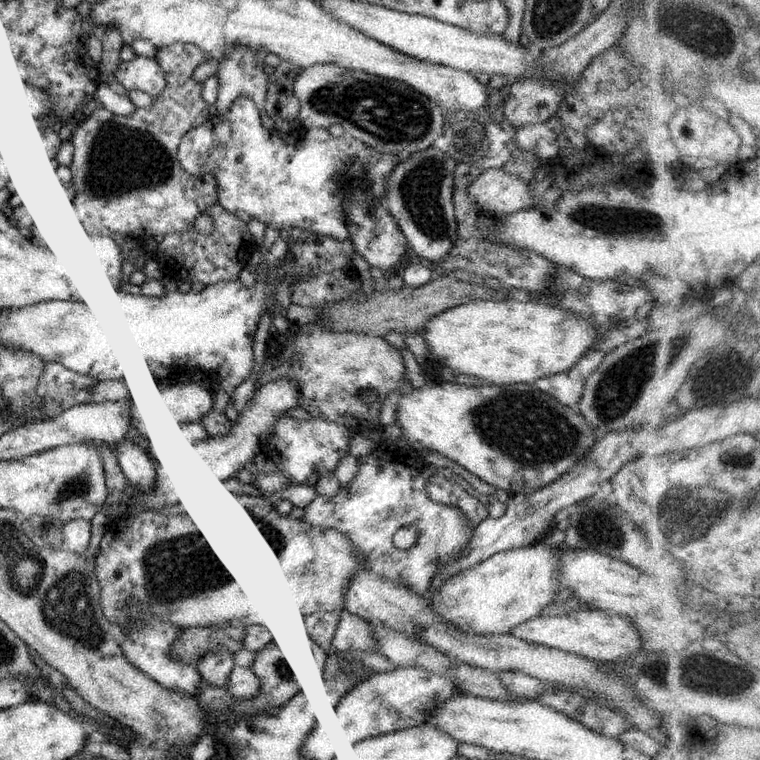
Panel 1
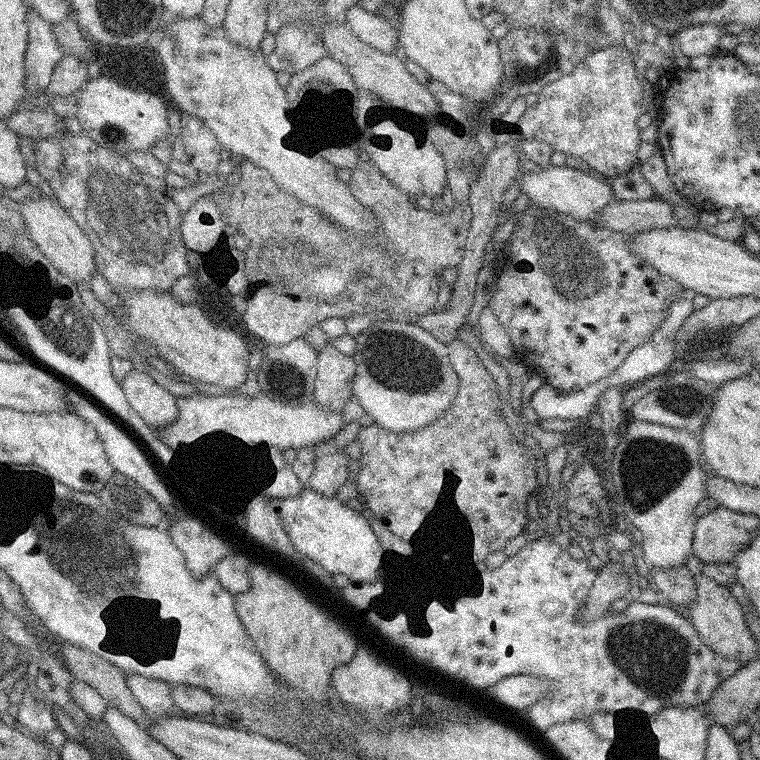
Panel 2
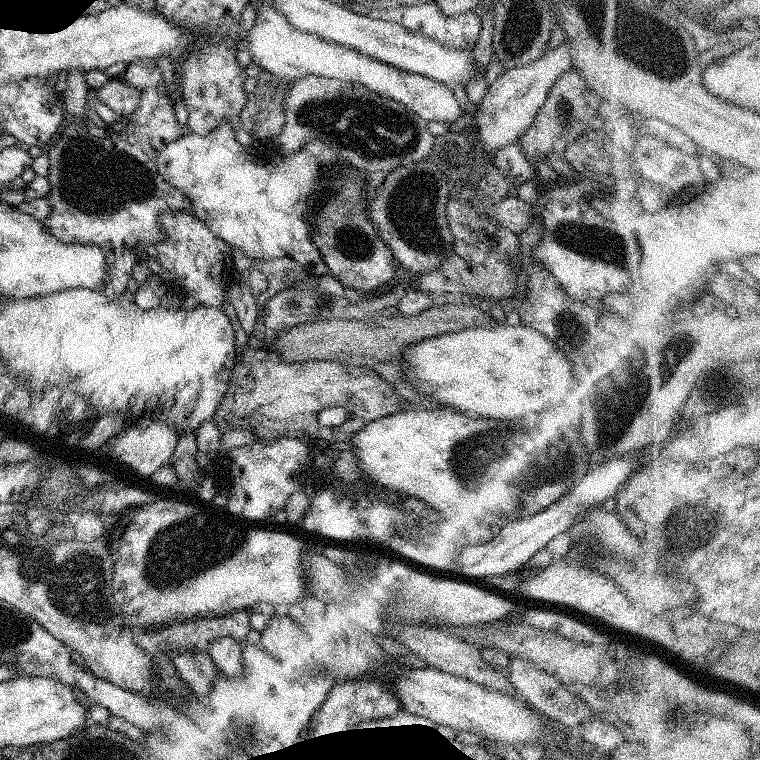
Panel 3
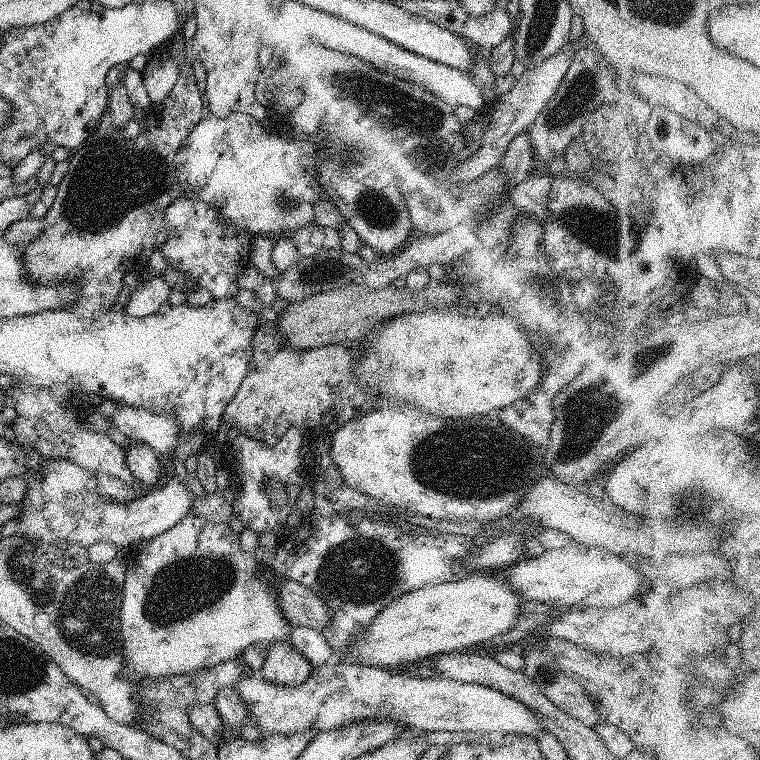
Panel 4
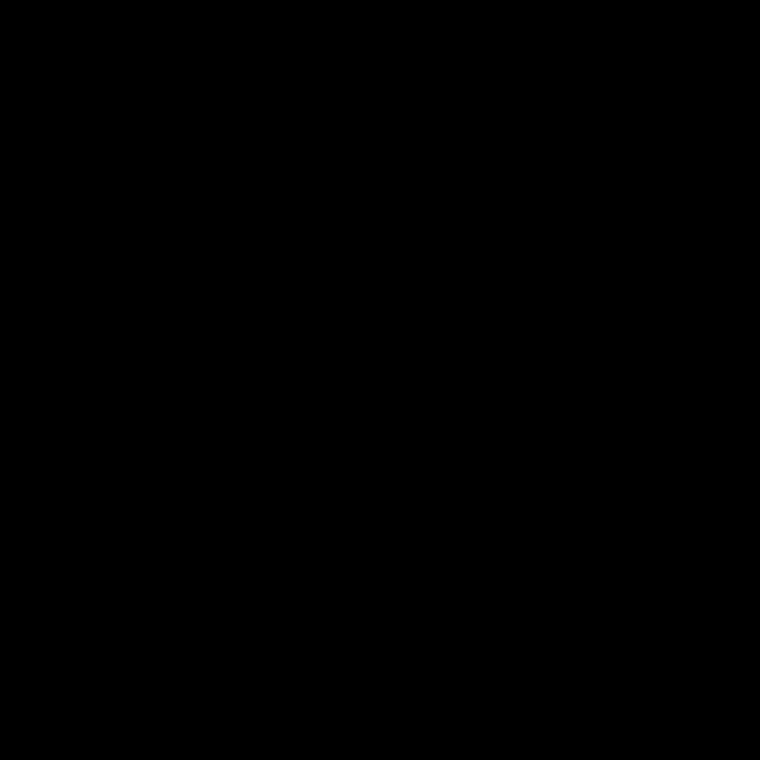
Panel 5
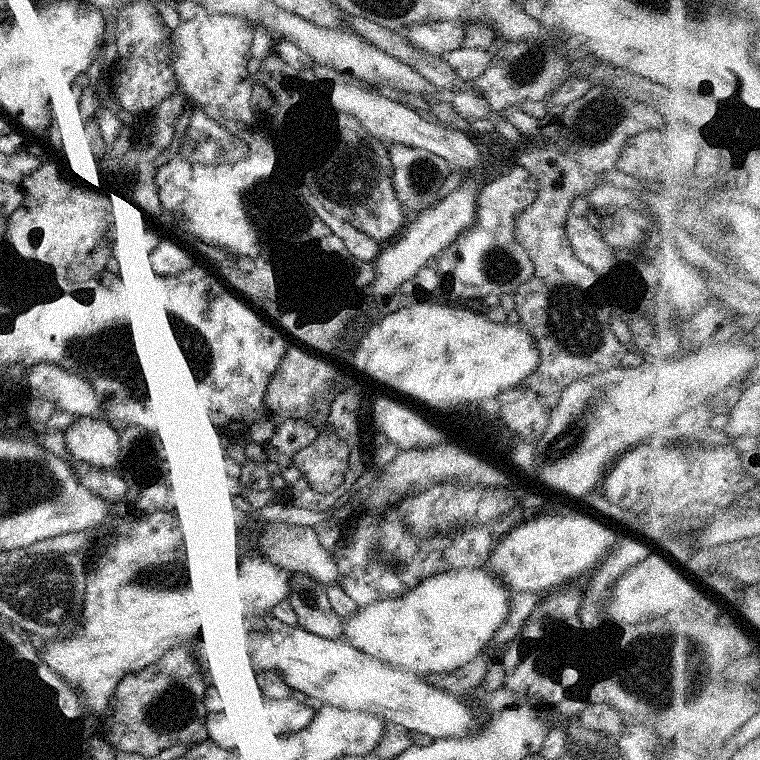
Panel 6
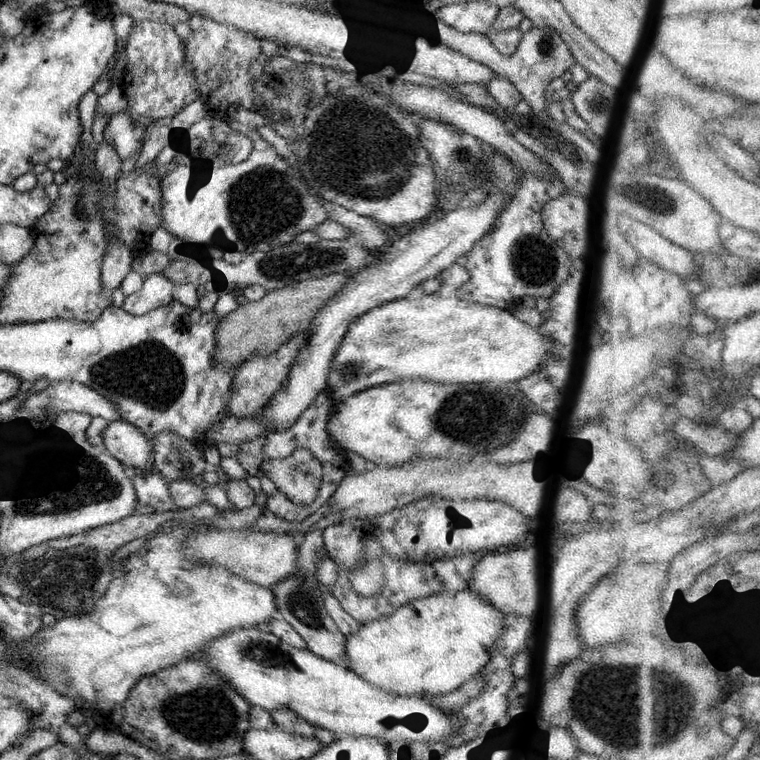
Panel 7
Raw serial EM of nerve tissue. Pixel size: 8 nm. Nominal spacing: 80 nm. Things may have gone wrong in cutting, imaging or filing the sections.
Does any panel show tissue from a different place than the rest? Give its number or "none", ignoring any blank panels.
2

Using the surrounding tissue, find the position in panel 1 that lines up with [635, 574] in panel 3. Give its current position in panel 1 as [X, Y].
[644, 550]

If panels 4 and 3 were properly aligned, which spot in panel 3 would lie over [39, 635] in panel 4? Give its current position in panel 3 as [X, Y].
[24, 601]

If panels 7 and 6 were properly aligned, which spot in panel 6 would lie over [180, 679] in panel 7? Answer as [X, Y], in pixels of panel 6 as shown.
[152, 677]

